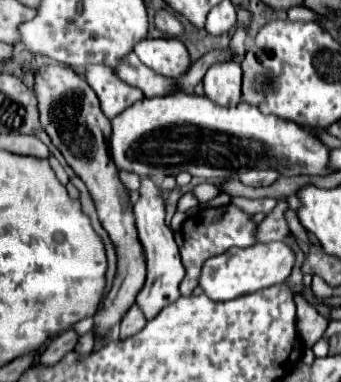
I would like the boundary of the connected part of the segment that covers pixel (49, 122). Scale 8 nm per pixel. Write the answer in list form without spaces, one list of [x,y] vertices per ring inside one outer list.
[[[62,65],[42,67],[36,73],[34,93],[38,97],[42,127],[50,135],[52,143],[60,149],[66,163],[88,187],[88,193],[96,205],[98,219],[104,231],[108,233],[110,241],[114,243],[118,255],[112,289],[106,295],[102,307],[94,315],[94,337],[104,339],[110,333],[110,329],[116,323],[120,323],[122,317],[128,313],[128,309],[136,303],[136,295],[146,281],[144,247],[138,239],[138,229],[134,223],[134,213],[130,203],[130,191],[120,181],[118,177],[120,171],[110,159],[110,151],[108,151],[108,137],[112,133],[110,119],[102,113],[100,101],[92,91],[92,87],[82,77],[78,77],[70,67],[62,67]]]

